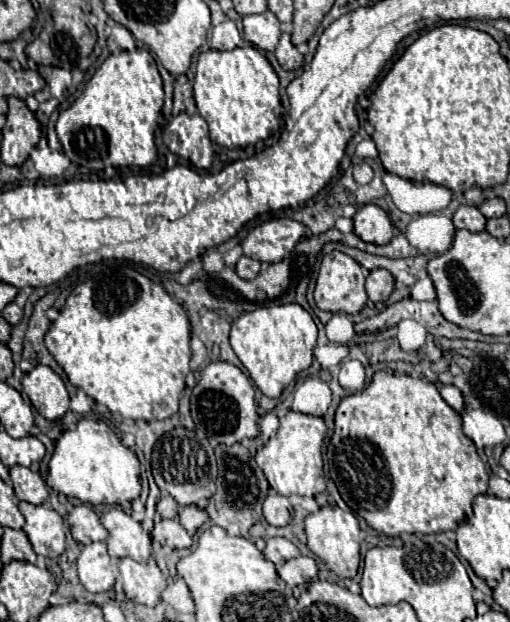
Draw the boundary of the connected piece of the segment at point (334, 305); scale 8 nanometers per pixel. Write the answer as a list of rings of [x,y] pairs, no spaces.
[[[338,250],[326,254],[322,258],[316,290],[314,290],[314,300],[318,308],[328,310],[328,312],[346,312],[346,314],[360,312],[368,302],[368,296],[364,290],[364,278],[366,278],[366,270],[360,264],[356,264],[356,260],[352,260],[348,254],[338,252]]]

